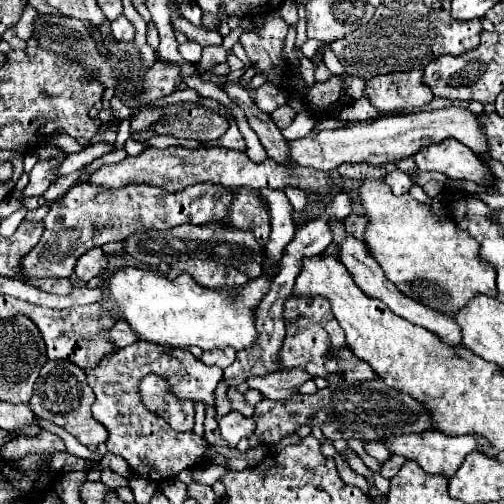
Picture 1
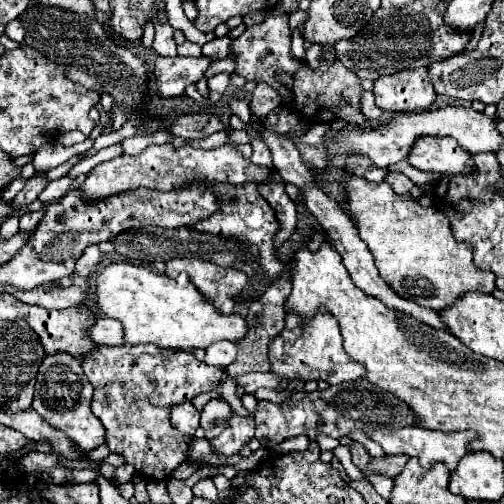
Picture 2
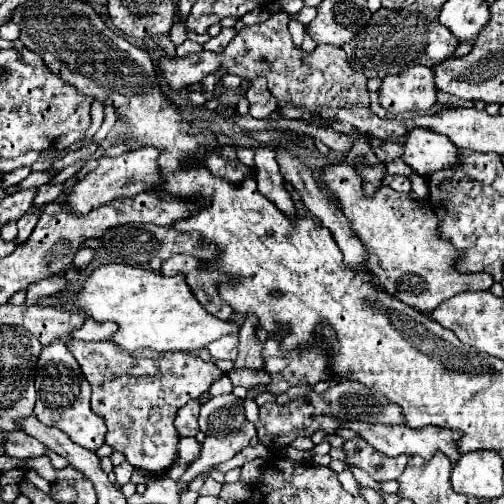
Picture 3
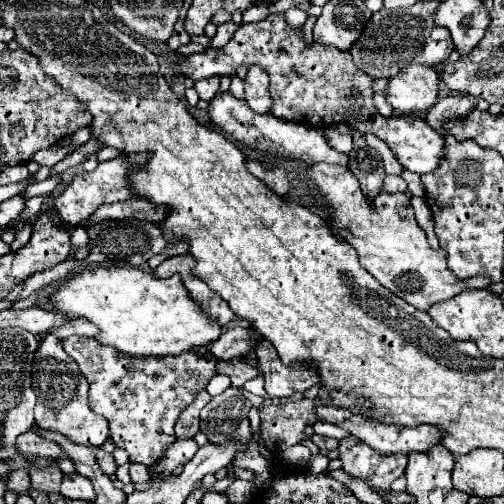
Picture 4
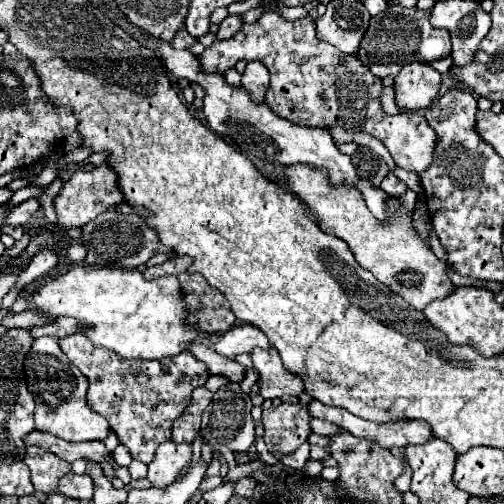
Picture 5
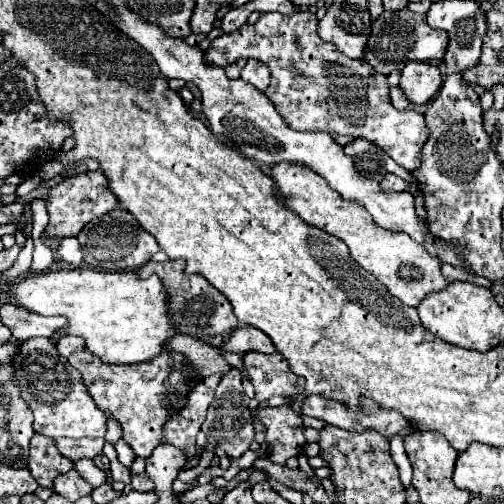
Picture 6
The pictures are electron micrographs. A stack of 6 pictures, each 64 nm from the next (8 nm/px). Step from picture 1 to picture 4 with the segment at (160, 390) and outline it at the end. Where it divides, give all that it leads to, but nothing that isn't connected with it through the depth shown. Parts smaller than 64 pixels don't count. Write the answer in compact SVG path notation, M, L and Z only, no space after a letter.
M202 390L196 400L186 408L182 410L182 414L178 416L176 420L176 436L178 438L194 438L194 434L200 430L198 428L198 416L200 416L200 410L210 402L210 394L206 390Z

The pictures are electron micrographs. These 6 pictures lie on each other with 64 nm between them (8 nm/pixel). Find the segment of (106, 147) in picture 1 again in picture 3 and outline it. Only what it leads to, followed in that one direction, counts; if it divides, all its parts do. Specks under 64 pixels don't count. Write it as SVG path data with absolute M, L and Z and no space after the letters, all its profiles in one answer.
M58 171L31 172L25 180L17 185L18 190L39 188L40 186L47 184L57 173Z

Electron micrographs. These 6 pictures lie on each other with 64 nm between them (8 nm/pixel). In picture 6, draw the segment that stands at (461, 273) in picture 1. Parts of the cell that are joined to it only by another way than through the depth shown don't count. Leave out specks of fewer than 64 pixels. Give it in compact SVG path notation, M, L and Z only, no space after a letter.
M280 162L272 166L272 178L278 186L278 194L286 198L286 204L292 212L300 214L300 218L312 226L322 228L324 232L340 238L348 248L352 258L368 272L372 272L392 296L400 298L408 306L418 306L432 292L440 292L448 286L446 278L440 272L440 260L430 256L422 244L416 244L404 232L392 232L374 224L372 216L360 208L360 204L352 204L344 200L336 190L328 186L328 182L316 174L312 168L304 164Z

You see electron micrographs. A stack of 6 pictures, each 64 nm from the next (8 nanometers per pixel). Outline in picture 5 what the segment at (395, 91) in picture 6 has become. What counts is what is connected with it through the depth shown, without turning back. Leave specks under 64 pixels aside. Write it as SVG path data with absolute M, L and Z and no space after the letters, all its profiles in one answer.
M385 87L380 95L380 102L383 111L388 115L394 115L400 112L396 101L393 87Z

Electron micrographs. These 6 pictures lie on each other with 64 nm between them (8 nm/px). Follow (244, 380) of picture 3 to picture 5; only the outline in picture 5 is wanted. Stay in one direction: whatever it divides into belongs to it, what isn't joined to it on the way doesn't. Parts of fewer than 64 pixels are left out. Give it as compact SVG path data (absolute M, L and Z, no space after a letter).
M202 342L190 344L188 350L192 352L192 356L196 356L198 360L202 360L210 368L210 374L222 374L222 376L230 378L232 382L242 382L244 376L246 376L246 368L242 364L238 364L238 362L234 362L230 358L218 356L212 348L208 348Z

